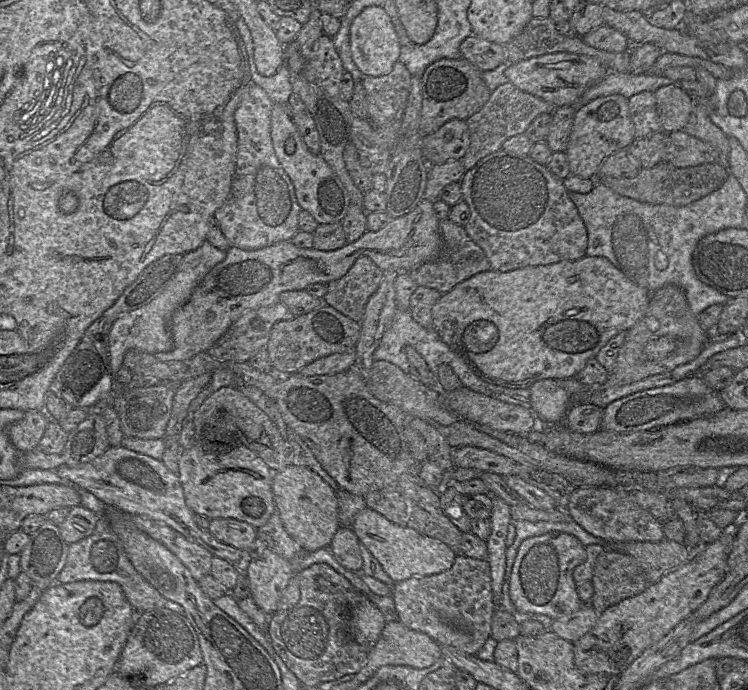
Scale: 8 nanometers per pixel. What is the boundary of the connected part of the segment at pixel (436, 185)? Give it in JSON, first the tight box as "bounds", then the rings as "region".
{"bounds":[424,160,466,202],"region":[[[461,160],[430,165],[424,198],[432,202],[440,200],[442,190],[453,182],[459,182],[465,172],[466,169]]]}

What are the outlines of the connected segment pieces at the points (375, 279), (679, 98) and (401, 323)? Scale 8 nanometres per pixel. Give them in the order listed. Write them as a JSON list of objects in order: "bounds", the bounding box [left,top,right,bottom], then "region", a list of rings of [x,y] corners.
[{"bounds":[322,257,384,323],"region":[[[359,257],[348,272],[340,279],[327,283],[327,292],[322,298],[325,304],[332,306],[343,315],[359,323],[364,315],[369,298],[377,291],[382,282],[384,271],[369,257]]]},{"bounds":[654,84,694,133],"region":[[[674,84],[661,86],[654,94],[661,131],[672,133],[683,130],[691,115],[694,100]]]},{"bounds":[373,309,465,374],"region":[[[397,309],[391,324],[385,330],[377,349],[373,353],[373,359],[374,361],[384,360],[390,362],[403,371],[408,372],[409,363],[404,350],[406,346],[412,346],[423,357],[434,374],[439,371],[440,366],[443,364],[452,367],[452,356],[457,360],[460,367],[461,364],[465,364],[463,363],[464,360],[462,360],[458,354],[450,350],[432,328],[425,328],[420,325],[413,319],[409,310]]]}]

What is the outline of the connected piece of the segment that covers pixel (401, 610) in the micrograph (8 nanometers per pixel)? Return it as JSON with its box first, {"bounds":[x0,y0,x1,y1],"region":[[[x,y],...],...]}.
{"bounds":[391,555,495,655],"region":[[[457,555],[450,569],[439,574],[414,576],[392,585],[391,596],[397,621],[423,632],[441,646],[453,646],[476,655],[491,637],[495,610],[492,575],[485,559]]]}

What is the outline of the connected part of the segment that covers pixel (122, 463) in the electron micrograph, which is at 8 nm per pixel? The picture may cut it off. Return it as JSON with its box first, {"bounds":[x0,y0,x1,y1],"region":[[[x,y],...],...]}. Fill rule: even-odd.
{"bounds":[56,446,253,575],"region":[[[123,446],[108,449],[81,466],[60,466],[56,469],[60,478],[73,483],[101,500],[108,508],[116,508],[128,515],[139,515],[161,522],[182,534],[188,541],[205,548],[212,556],[231,564],[239,574],[246,575],[253,560],[248,550],[241,550],[224,544],[194,522],[194,513],[185,502],[184,492],[178,474],[171,472],[161,460],[132,451]]]}

